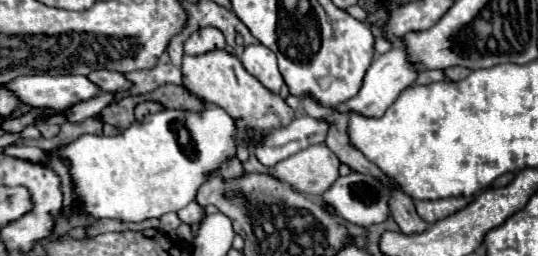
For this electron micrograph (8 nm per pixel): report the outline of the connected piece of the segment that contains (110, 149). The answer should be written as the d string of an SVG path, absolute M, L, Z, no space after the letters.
M210 105L202 113L166 109L148 115L144 117L144 121L140 123L136 121L132 127L128 127L116 137L82 135L80 139L70 143L68 147L58 149L56 153L68 157L76 191L80 195L84 211L90 217L144 221L186 207L196 197L198 187L206 181L208 171L218 169L226 157L236 155L236 137L238 137L238 129L234 127L234 121L226 115L226 111L222 111L216 105Z

